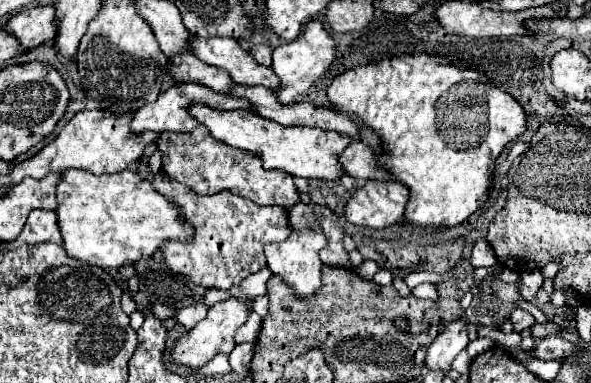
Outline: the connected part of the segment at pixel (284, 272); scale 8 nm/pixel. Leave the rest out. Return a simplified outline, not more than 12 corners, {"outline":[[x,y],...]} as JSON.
{"outline":[[293,231],[265,245],[267,267],[297,297],[321,287],[319,251],[327,237]]}

